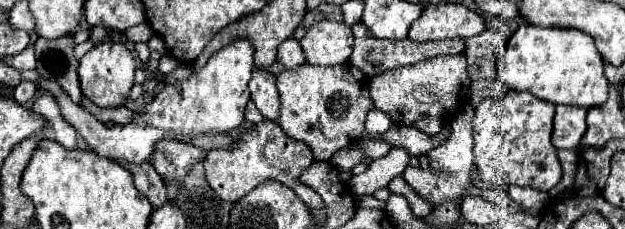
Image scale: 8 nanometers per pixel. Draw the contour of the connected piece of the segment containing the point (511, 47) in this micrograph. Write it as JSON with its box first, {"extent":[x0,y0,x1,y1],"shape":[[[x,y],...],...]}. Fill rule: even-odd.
{"extent":[500,25,608,109],"shape":[[[520,25],[506,45],[500,79],[510,89],[530,91],[538,99],[554,105],[578,105],[588,109],[608,99],[604,63],[594,47],[594,39],[582,31],[562,31],[562,27]]]}

